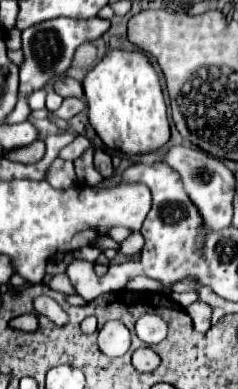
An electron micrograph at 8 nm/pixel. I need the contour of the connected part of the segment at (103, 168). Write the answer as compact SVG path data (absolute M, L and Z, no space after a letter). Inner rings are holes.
M96 149L96 151L94 151L94 167L100 171L102 177L110 177L110 175L114 173L110 155L108 155L104 149Z

